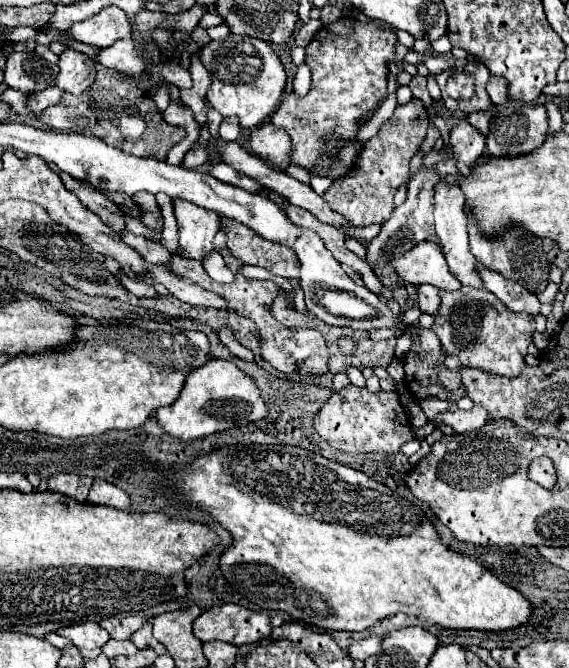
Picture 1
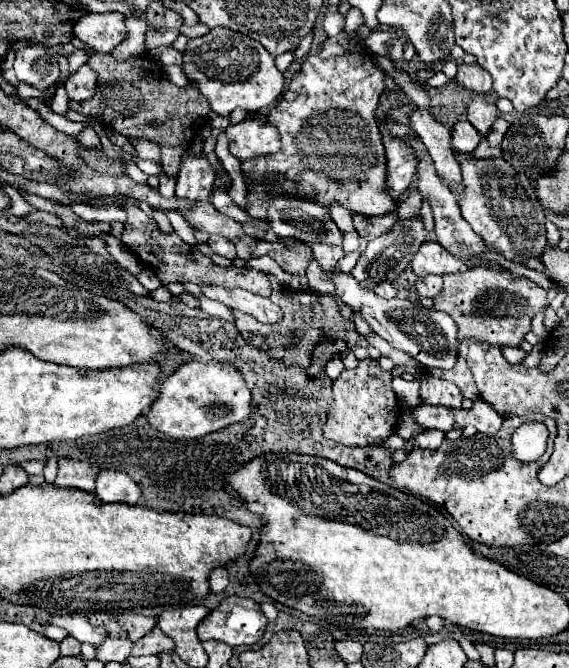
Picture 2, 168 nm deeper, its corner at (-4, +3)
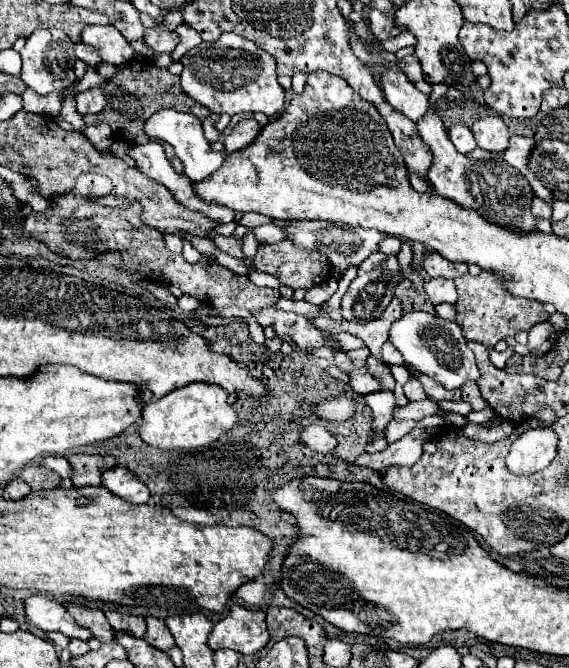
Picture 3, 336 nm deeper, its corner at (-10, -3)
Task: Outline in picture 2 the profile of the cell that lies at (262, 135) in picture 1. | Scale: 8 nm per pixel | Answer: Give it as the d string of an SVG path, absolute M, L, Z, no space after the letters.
M246 119L226 129L230 153L240 161L270 155L280 149L280 133L266 119Z

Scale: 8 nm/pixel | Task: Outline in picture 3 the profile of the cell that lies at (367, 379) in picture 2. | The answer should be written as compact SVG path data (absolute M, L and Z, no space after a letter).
M368 357L368 365L370 365L370 371L374 373L374 377L384 385L384 389L390 389L392 391L394 385L396 385L396 381L392 379L388 365L382 363L380 359L374 359L374 357Z

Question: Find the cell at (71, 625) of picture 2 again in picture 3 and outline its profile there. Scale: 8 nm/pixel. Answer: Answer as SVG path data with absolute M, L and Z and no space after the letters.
M32 595L24 601L24 613L26 619L40 627L42 631L60 631L70 639L90 639L90 631L82 629L74 623L74 619L66 613L66 609L48 595Z

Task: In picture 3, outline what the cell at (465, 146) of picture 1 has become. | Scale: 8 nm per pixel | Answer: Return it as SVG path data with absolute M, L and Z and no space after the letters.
M452 125L448 129L448 137L450 137L450 141L454 143L454 147L460 153L470 153L476 147L474 135L472 135L472 131L466 125Z

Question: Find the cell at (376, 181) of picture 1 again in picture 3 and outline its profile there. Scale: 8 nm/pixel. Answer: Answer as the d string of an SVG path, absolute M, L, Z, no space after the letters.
M386 237L380 241L380 251L386 255L398 255L400 253L400 241L396 237Z

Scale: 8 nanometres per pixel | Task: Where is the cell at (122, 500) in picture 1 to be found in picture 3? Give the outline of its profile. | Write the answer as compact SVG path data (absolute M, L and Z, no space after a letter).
M120 465L104 471L102 485L106 489L110 489L114 495L118 495L130 503L136 503L136 505L148 503L148 499L150 499L148 487L132 471L128 471L126 467L120 467Z

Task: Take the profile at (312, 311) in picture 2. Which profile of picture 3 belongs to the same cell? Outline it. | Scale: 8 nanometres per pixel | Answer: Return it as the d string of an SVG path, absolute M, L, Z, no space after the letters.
M251 271L249 279L259 287L278 288L280 286L279 279L267 273Z

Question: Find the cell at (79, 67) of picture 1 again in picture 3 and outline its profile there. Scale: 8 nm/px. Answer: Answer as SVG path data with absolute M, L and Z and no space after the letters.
M98 87L76 95L76 111L80 115L100 113L104 109L104 105L106 105L106 97L104 97L104 91L98 89Z

